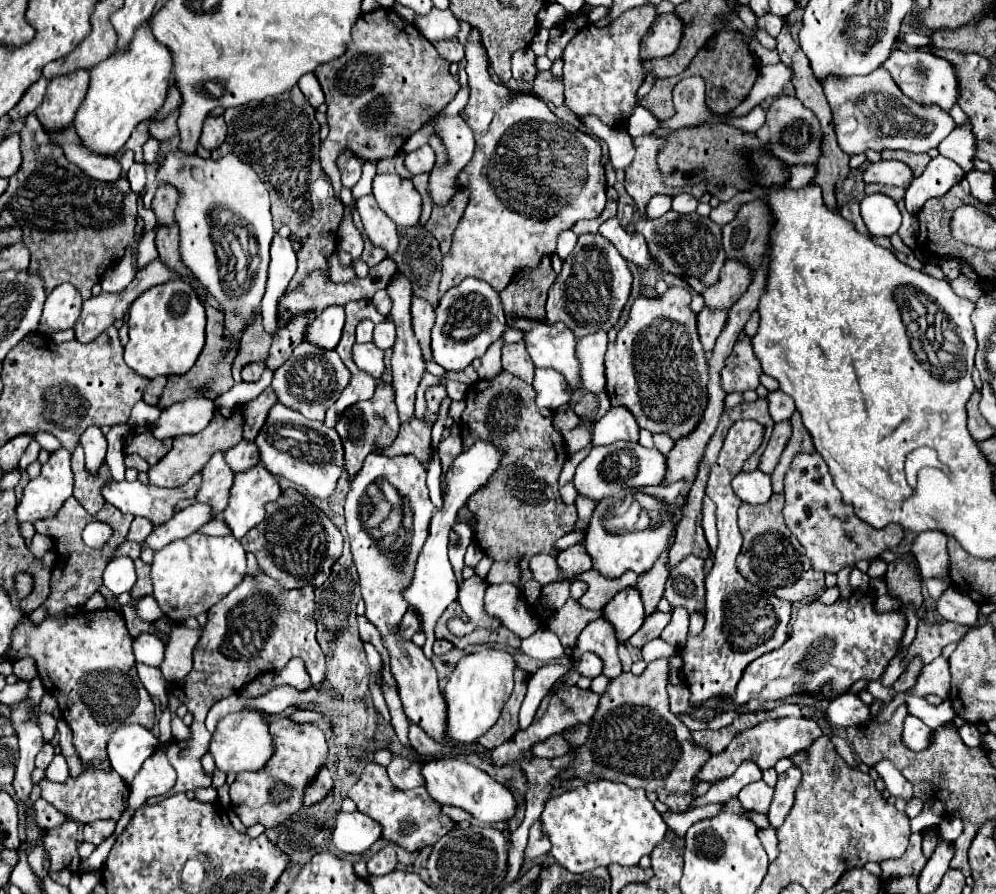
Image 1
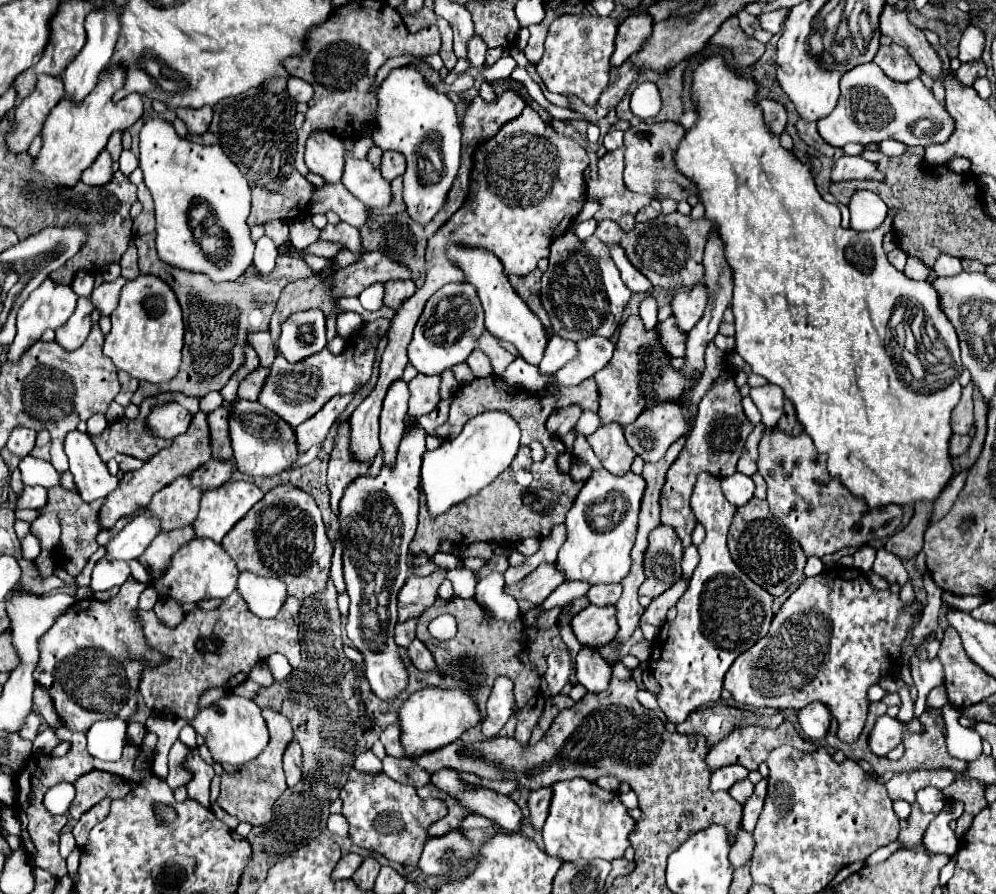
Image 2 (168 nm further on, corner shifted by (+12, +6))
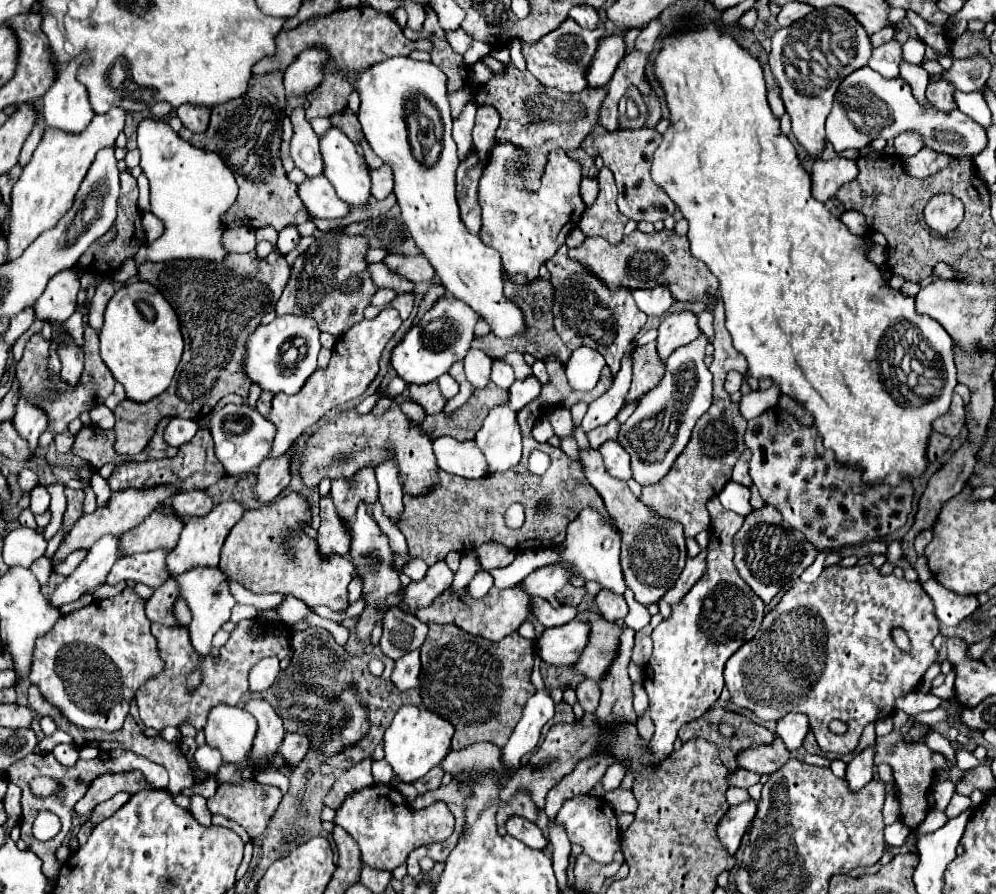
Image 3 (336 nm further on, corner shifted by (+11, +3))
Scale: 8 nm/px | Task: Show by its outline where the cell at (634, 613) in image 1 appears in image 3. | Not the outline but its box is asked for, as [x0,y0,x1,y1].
[534,619,588,665]

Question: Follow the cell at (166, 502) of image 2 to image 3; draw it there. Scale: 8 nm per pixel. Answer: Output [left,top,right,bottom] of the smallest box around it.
[120,505,184,557]

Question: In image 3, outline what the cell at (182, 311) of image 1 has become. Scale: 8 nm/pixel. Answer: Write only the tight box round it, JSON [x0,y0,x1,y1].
[98,281,184,403]

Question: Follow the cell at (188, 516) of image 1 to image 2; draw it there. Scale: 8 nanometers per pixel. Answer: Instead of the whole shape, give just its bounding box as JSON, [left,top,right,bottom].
[105,516,159,560]

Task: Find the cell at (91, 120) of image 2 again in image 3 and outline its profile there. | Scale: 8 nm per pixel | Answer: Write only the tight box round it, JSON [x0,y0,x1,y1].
[8,109,126,261]

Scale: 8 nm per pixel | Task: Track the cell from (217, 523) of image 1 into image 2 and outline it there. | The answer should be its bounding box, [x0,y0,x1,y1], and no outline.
[139,526,195,574]

